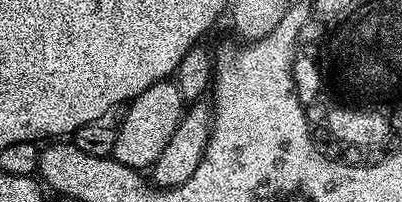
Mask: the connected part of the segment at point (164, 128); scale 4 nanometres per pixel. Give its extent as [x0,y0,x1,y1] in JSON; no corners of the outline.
[114,79,185,169]

